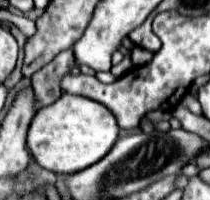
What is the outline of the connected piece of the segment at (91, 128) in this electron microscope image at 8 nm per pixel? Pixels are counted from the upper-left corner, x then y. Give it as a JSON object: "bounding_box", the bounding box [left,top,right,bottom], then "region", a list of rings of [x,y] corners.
{"bounding_box":[28,93,120,173],"region":[[[64,93],[58,101],[42,107],[28,129],[28,149],[34,161],[54,173],[74,173],[98,163],[118,141],[120,127],[110,109],[86,97]]]}

